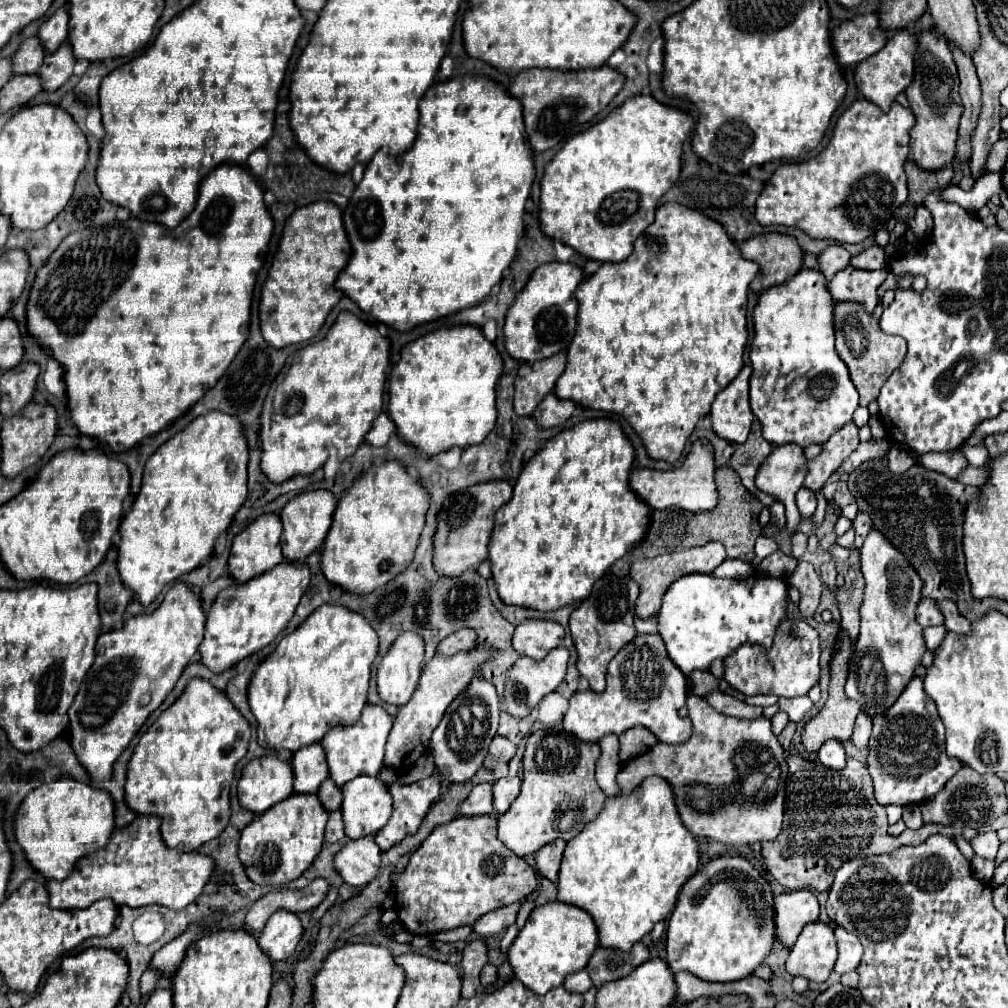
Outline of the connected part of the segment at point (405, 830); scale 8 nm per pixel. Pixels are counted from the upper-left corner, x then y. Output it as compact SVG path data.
M429 776L409 786L401 786L397 782L389 786L389 792L393 796L393 814L387 826L375 836L375 842L381 850L389 850L393 844L417 832L421 820L439 796L437 778L439 776Z

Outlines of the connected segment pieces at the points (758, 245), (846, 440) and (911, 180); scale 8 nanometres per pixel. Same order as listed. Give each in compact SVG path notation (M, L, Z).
M767 232L761 236L753 236L745 242L741 242L741 254L747 260L755 260L761 266L761 274L759 274L759 282L755 282L753 286L757 286L757 290L765 290L777 284L783 284L785 280L793 278L801 268L803 268L803 256L805 252L801 250L799 242L789 236L789 234L779 234L779 232Z
M849 422L823 444L823 452L813 460L809 460L809 474L805 476L803 486L817 492L827 482L827 478L841 466L841 462L853 450L857 450L857 444L859 444L857 430L859 428L853 422Z
M911 160L905 164L905 174L907 174L907 188L909 188L909 202L905 204L905 210L897 210L897 220L909 222L915 218L915 210L923 206L925 194L931 194L933 190L943 190L945 186L951 184L953 178L953 168L943 168L935 172L927 172L917 168Z

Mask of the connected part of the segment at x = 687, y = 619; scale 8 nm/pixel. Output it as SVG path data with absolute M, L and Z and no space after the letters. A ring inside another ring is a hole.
M689 574L673 582L663 598L663 606L659 610L659 636L665 640L669 658L681 668L683 674L691 674L693 670L709 670L711 662L717 658L727 658L733 650L743 644L759 644L763 648L773 646L773 638L777 626L787 616L787 590L789 584L785 578L761 576L753 574L745 580L735 578L715 578L713 574Z

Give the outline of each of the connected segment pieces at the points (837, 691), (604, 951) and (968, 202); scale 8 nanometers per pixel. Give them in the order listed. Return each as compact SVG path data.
M847 632L841 634L841 648L839 652L833 656L831 660L831 682L829 682L829 698L823 706L823 710L811 718L805 728L803 728L803 734L801 734L801 742L805 746L807 752L817 752L819 746L825 742L825 740L837 740L837 742L847 742L853 734L853 724L855 724L855 718L861 710L861 704L855 702L855 700L849 700L845 696L845 678L849 674L849 656L851 656L851 642L849 642L849 636Z
M637 942L633 946L633 952L599 946L587 964L587 972L593 980L593 986L599 988L607 982L625 978L627 974L633 972L633 968L637 968L639 964L649 960L649 956L651 956L649 948L643 942Z
M987 172L983 174L971 192L965 192L961 190L959 186L949 186L943 190L941 194L941 200L945 202L957 202L961 208L969 210L969 212L977 212L981 206L987 204L987 200L991 196L999 196L1003 192L1003 186L1001 186L1001 172Z

